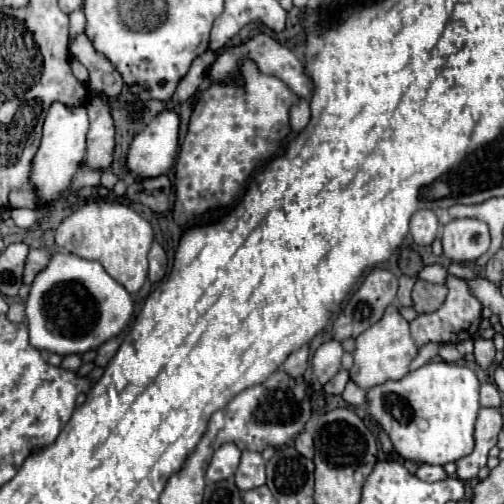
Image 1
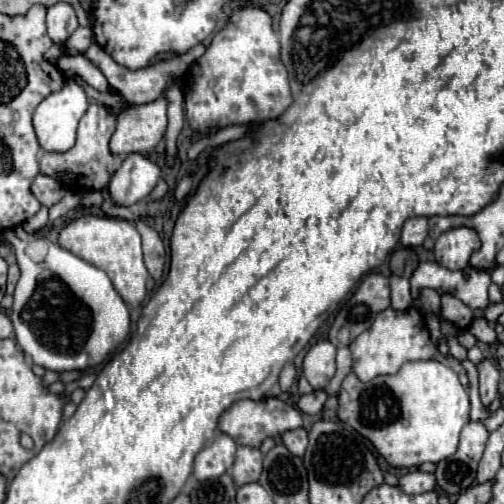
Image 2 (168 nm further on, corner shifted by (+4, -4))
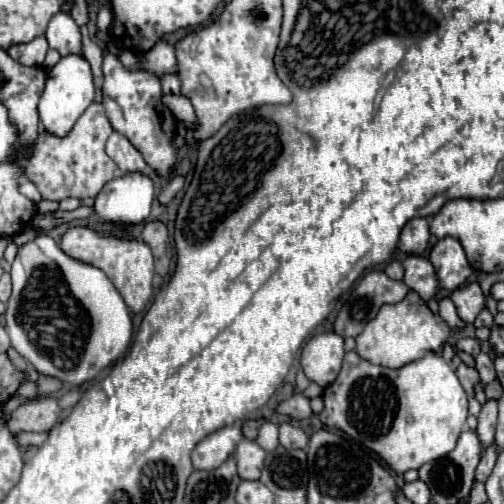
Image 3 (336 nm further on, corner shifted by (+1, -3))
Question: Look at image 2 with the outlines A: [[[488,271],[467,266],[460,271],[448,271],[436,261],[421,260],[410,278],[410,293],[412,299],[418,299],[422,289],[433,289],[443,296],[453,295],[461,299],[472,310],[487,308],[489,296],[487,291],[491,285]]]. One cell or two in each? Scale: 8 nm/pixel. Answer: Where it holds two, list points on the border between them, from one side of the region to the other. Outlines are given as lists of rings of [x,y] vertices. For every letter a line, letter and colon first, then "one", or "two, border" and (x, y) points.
A: one

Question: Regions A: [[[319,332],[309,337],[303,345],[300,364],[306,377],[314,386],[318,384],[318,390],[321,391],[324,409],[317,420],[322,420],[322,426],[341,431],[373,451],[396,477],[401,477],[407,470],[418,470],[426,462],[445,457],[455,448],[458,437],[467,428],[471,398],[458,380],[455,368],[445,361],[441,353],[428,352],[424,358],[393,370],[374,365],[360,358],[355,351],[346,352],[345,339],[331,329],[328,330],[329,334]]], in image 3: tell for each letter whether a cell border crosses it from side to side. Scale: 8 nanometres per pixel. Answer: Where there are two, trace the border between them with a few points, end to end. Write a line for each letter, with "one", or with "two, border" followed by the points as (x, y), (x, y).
A: two, border (346, 352), (343, 355), (337, 376), (320, 390)

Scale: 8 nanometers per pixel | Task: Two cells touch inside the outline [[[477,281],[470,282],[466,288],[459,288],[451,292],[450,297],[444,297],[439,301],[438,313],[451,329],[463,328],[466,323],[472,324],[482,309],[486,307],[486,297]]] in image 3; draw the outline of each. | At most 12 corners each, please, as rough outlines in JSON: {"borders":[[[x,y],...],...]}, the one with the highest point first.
{"borders":[[[477,281],[451,292],[458,316],[472,324],[486,307]],[[452,299],[439,301],[438,313],[451,329],[466,323],[458,316]]]}

